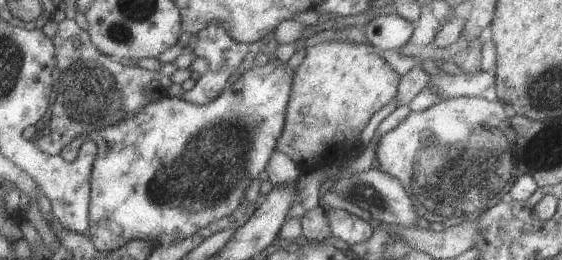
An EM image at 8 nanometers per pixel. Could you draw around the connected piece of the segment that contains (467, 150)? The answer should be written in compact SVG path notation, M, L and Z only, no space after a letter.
M463 96L442 99L438 103L422 111L411 111L401 122L393 126L390 131L386 132L380 138L376 152L378 164L383 172L386 172L389 176L395 177L399 181L399 184L402 184L402 187L406 189L406 192L412 199L413 204L417 207L419 216L425 218L429 223L439 222L445 227L450 227L463 222L463 220L467 221L478 218L480 214L488 208L495 206L501 200L503 194L509 192L513 184L513 176L511 176L513 160L511 160L511 155L515 144L515 130L513 130L511 124L509 124L509 120L511 120L513 115L515 115L515 112L511 110L511 106L499 99L489 101L482 97Z

